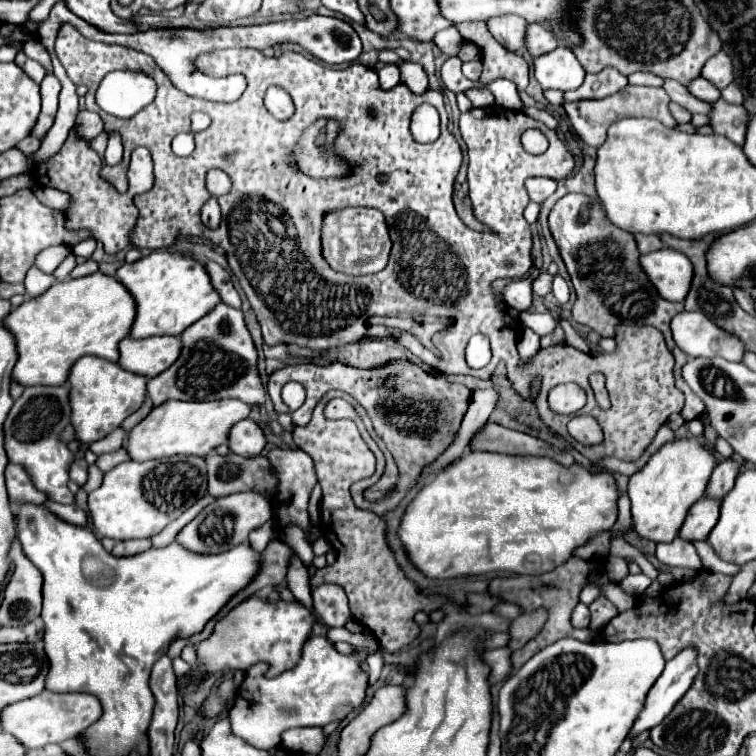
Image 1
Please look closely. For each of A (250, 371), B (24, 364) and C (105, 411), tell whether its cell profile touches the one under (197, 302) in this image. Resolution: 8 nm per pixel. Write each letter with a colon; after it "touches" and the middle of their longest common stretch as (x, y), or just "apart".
A: touches (200, 318)
B: touches (133, 298)
C: apart

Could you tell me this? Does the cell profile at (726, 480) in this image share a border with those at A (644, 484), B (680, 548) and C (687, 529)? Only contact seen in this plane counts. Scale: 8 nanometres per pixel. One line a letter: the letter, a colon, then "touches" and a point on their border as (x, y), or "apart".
A: touches (709, 478)
B: apart
C: touches (712, 497)

